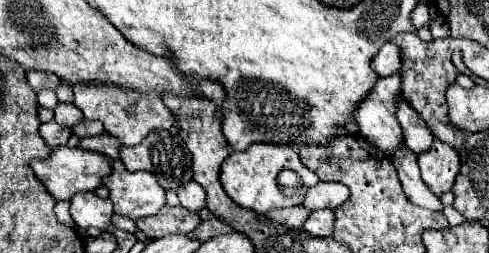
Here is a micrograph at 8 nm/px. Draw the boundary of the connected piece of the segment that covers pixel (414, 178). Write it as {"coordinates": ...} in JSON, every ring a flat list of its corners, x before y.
{"coordinates":[[401,149,405,157,397,161,395,169,399,173,401,185,407,198,415,205,427,208,433,211,442,212,443,203,440,198,429,191,429,188,421,181,419,169,417,169,417,155,409,153,409,149]]}

